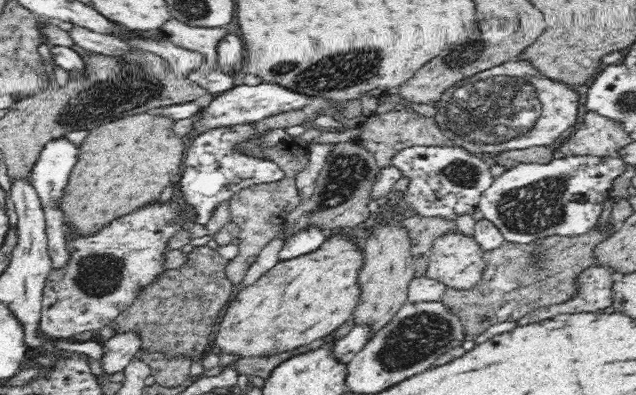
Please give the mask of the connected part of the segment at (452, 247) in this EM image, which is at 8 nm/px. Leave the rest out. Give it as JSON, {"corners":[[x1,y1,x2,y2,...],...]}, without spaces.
{"corners":[[460,232,447,233,433,241,430,261,428,261,424,275,441,282,450,290,470,290,482,279,482,270,485,264,483,253,484,251,481,250,473,236,464,235]]}

